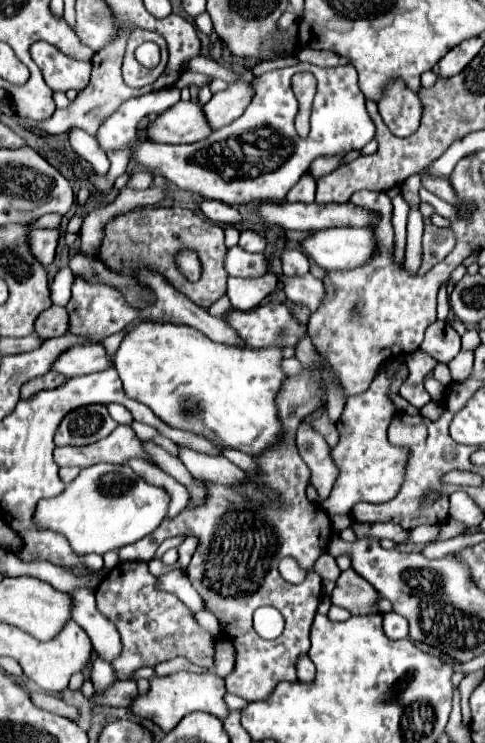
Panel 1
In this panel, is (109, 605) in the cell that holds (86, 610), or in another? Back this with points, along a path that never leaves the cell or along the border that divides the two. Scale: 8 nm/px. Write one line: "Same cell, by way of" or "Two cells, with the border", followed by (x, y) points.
Two cells, with the border (94, 586), (97, 611), (114, 624), (120, 635), (121, 652), (111, 662)

